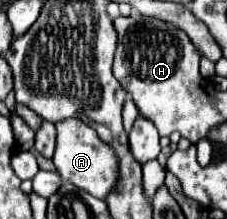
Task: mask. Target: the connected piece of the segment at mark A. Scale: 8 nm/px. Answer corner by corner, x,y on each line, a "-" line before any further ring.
67,119
57,123
57,149
55,149
53,163
65,181
73,183
79,189
85,189
87,193
91,193
101,201
107,199
107,195
115,189
119,181
117,155
107,143
103,143
97,137
95,129
91,129
81,119

